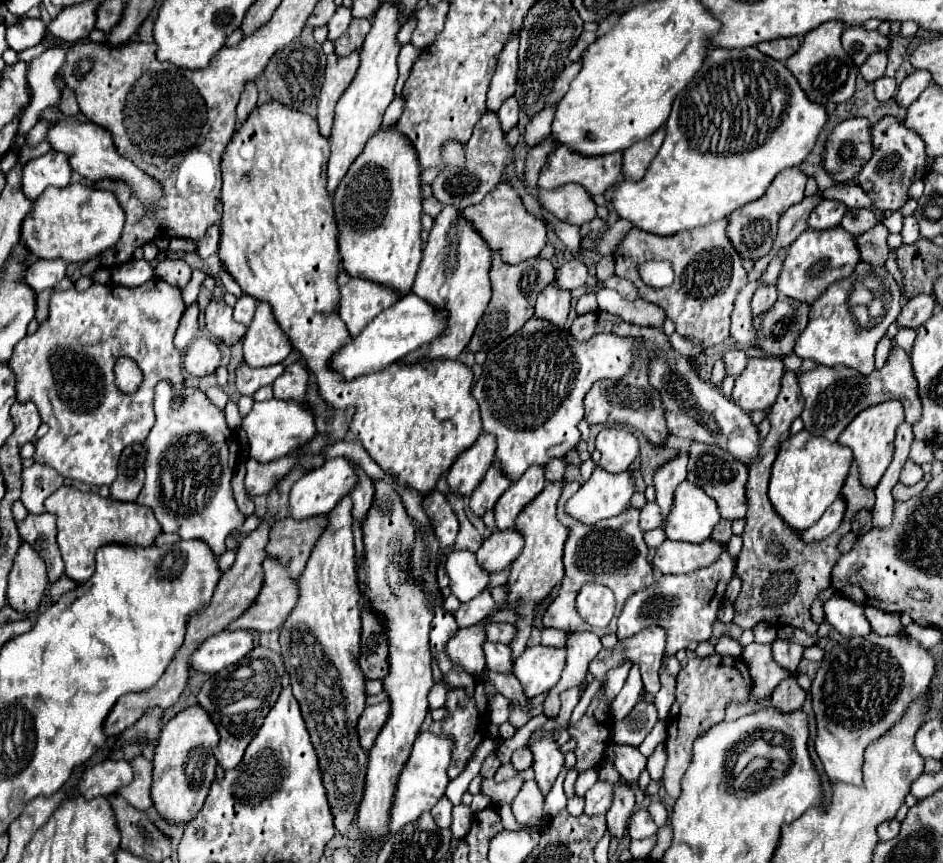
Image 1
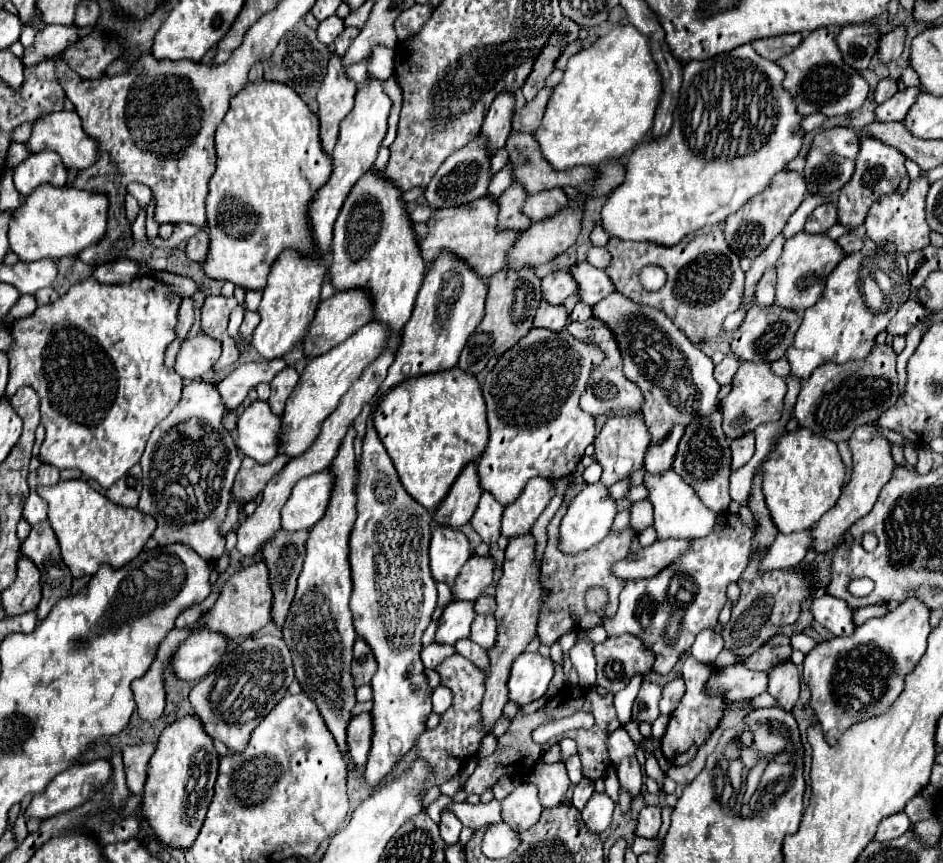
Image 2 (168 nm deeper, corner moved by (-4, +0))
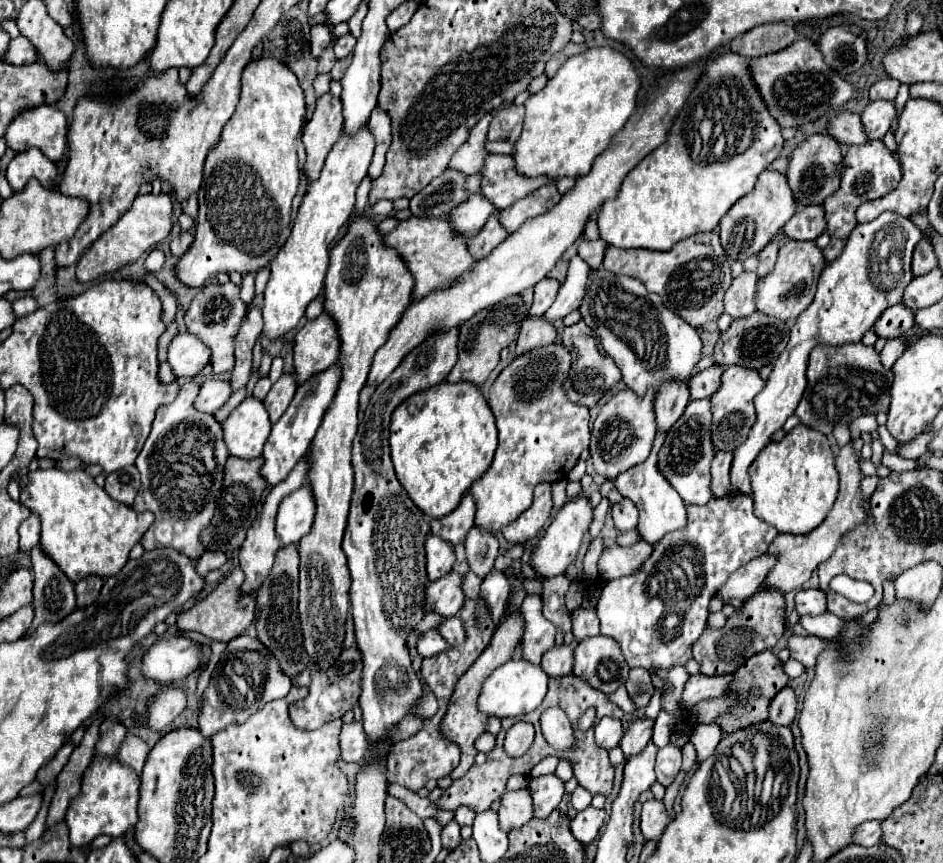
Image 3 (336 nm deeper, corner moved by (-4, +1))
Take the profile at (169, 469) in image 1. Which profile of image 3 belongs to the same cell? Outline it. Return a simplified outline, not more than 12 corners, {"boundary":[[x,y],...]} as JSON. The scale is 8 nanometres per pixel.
{"boundary":[[187,381],[135,461],[145,551],[193,561],[229,457]]}

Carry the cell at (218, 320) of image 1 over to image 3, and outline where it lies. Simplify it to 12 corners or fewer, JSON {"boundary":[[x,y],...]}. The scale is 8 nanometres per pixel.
{"boundary":[[205,283],[185,325],[211,349],[213,373],[233,369],[247,313],[235,283]]}

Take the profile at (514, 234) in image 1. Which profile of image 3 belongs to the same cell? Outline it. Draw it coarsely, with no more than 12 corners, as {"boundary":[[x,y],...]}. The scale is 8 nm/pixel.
{"boundary":[[447,215],[383,235],[415,279],[413,299],[475,263]]}

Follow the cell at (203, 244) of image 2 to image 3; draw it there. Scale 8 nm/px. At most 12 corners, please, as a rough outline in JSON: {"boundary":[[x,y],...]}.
{"boundary":[[183,231],[169,243],[171,255],[181,257],[193,241],[193,231]]}

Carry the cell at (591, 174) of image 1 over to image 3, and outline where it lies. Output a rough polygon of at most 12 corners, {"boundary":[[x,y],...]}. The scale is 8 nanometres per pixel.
{"boundary":[[489,155],[481,195],[499,211],[541,187],[519,177],[509,155]]}

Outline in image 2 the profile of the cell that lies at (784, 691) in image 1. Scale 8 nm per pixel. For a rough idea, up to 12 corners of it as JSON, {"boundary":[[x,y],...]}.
{"boundary":[[743,664],[723,668],[727,700],[755,698],[767,692],[767,674]]}

